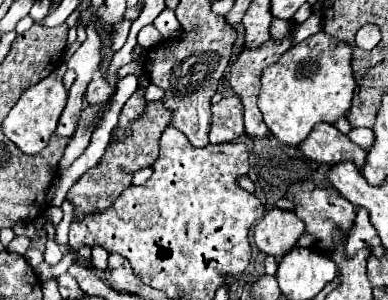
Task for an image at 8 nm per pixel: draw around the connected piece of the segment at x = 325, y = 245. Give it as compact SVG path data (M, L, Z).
M333 187L313 189L309 193L295 193L295 213L299 219L307 221L307 229L301 235L301 239L297 241L297 245L317 249L323 253L329 253L333 249L333 237L335 237L337 229L339 229L341 237L347 239L355 225L355 207Z

